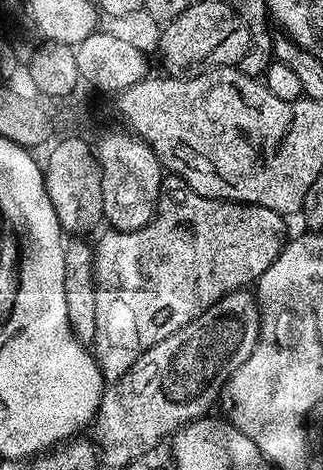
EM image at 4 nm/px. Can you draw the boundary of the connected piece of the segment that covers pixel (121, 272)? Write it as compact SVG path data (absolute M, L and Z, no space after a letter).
M174 175L164 176L163 188L159 191L159 205L155 209L155 216L151 222L145 227L141 227L137 231L107 231L107 234L98 242L94 242L95 266L93 267L93 279L95 280L95 324L93 326L93 334L95 333L95 346L93 352L95 361L99 365L100 371L103 372L104 378L108 382L113 382L121 375L125 375L125 371L129 371L129 367L133 367L133 363L137 363L137 359L145 351L149 351L149 347L153 347L157 343L161 343L161 339L165 339L169 335L173 335L173 331L177 331L181 327L185 327L185 323L193 323L193 319L197 319L197 315L201 315L209 307L213 307L213 303L217 303L223 298L225 293L232 293L234 289L242 289L258 282L261 274L273 263L273 259L277 259L277 255L283 250L285 244L285 236L287 225L284 214L277 211L269 211L269 207L257 207L256 205L246 205L245 203L237 203L236 201L218 201L217 199L209 199L197 195L183 184L180 177Z

